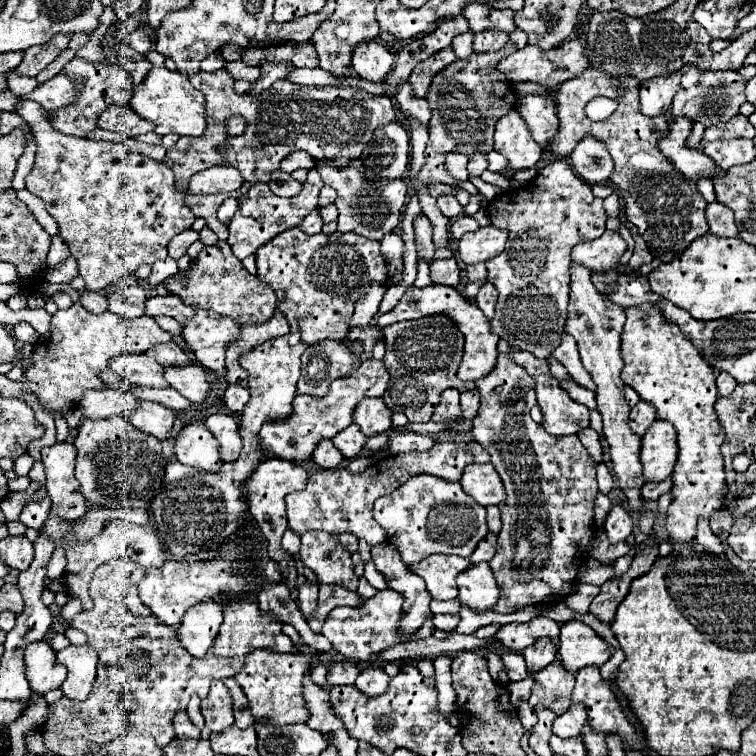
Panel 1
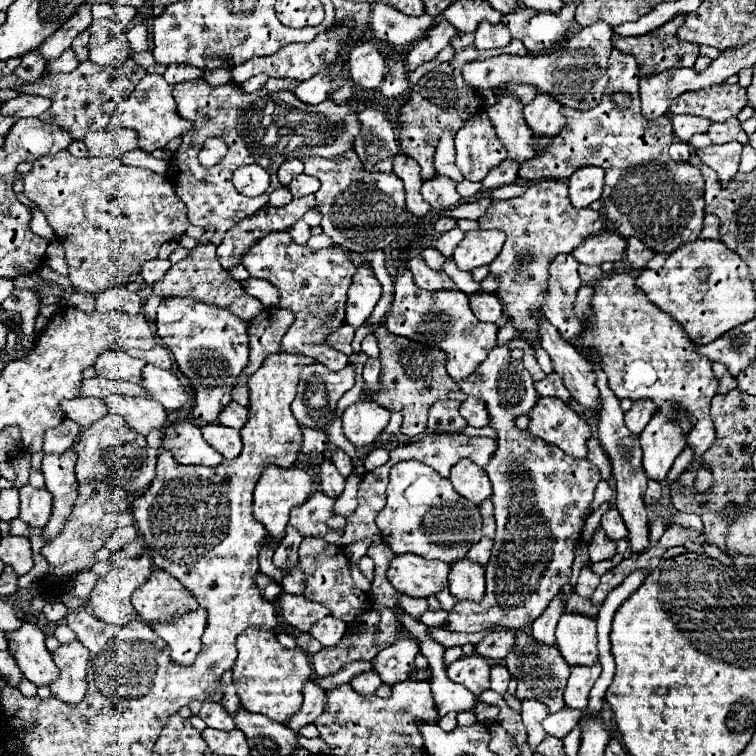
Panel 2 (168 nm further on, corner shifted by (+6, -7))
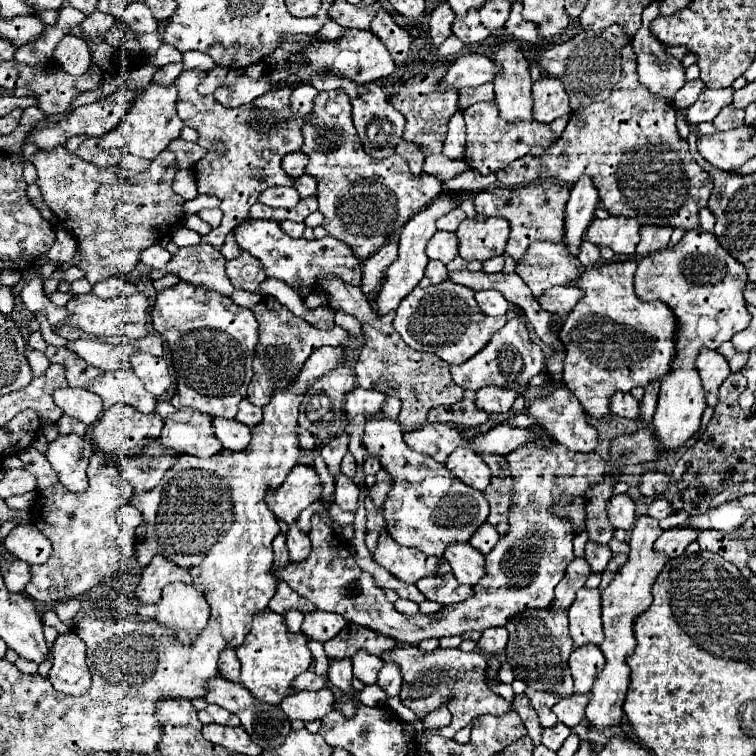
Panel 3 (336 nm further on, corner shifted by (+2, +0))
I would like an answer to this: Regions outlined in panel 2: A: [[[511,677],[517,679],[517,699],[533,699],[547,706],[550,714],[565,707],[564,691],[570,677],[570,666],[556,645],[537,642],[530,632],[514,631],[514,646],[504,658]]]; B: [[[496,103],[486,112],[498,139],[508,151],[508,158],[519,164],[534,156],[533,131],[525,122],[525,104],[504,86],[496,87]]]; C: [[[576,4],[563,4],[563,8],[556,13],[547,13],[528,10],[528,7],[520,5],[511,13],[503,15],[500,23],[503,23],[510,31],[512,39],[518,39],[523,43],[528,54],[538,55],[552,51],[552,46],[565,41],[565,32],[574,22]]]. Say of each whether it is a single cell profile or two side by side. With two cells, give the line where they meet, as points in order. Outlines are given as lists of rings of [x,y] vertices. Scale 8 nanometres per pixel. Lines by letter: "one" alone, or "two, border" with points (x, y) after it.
A: one
B: one
C: one

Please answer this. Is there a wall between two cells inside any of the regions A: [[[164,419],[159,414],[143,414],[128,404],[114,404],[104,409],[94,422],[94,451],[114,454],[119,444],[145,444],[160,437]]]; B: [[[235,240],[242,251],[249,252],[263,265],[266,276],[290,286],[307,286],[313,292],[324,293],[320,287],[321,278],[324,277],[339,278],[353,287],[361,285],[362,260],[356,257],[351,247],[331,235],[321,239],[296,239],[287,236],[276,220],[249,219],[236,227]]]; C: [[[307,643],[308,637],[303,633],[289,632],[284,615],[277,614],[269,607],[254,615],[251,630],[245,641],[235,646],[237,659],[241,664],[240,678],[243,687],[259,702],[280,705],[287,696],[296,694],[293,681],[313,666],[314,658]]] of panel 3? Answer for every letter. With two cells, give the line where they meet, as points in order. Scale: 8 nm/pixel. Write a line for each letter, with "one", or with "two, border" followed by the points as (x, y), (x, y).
A: one
B: one
C: one

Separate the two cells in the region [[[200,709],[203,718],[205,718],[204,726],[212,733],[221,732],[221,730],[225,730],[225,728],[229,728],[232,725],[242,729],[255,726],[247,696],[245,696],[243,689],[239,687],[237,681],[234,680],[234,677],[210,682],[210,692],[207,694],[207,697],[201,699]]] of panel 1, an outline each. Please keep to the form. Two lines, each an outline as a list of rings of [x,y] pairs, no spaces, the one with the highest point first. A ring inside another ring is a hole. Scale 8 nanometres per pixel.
[[[234,677],[222,680],[227,686],[230,696],[232,696],[232,710],[234,714],[234,726],[236,728],[249,728],[254,725],[253,715],[249,709],[249,702],[245,696],[243,689],[239,687]]]
[[[221,680],[210,682],[210,692],[201,699],[201,714],[205,718],[205,727],[212,733],[221,732],[234,725],[232,696]]]

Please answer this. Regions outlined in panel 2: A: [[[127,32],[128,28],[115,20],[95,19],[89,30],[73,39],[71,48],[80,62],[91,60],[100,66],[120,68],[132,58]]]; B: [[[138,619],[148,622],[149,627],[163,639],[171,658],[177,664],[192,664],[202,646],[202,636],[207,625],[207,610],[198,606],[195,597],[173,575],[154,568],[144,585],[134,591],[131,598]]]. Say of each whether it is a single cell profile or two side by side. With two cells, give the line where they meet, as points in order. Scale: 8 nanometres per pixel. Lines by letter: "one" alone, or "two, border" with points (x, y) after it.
A: two, border (88, 30), (89, 38), (87, 45), (89, 59)
B: two, border (197, 606), (192, 610), (182, 612), (172, 619), (155, 619), (148, 622)

